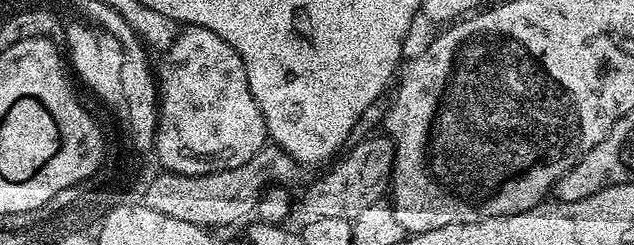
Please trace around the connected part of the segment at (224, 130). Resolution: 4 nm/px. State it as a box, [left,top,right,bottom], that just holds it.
[154,24,267,171]

